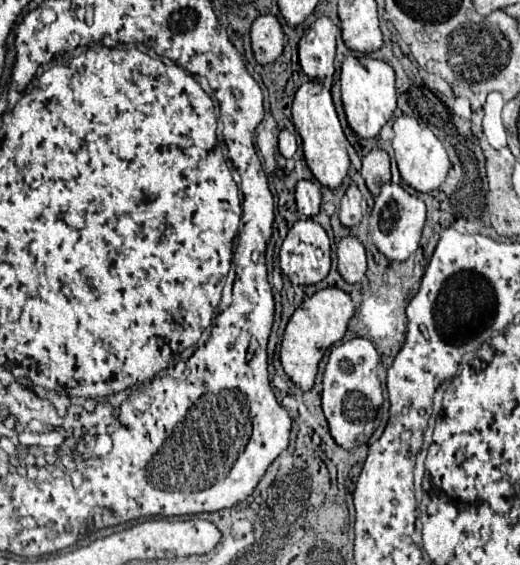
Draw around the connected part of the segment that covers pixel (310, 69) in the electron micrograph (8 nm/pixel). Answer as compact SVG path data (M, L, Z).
M318 17L312 27L306 29L298 43L300 67L316 81L324 81L335 73L336 33L338 27L328 17Z

